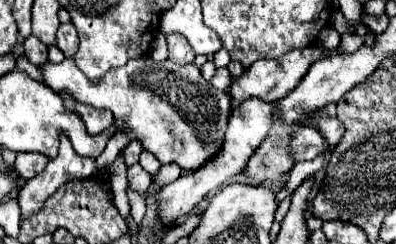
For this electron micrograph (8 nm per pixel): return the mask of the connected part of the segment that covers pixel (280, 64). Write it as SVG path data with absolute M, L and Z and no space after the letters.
M307 46L307 48L301 48L301 50L293 50L289 54L283 54L281 58L275 58L275 60L257 60L253 62L253 66L249 70L243 72L241 78L237 78L233 84L231 84L231 96L233 100L239 104L243 102L245 98L261 98L265 102L275 102L275 100L281 100L285 98L285 94L289 94L299 82L301 78L307 74L309 66L321 58L329 56L327 50L323 46Z

